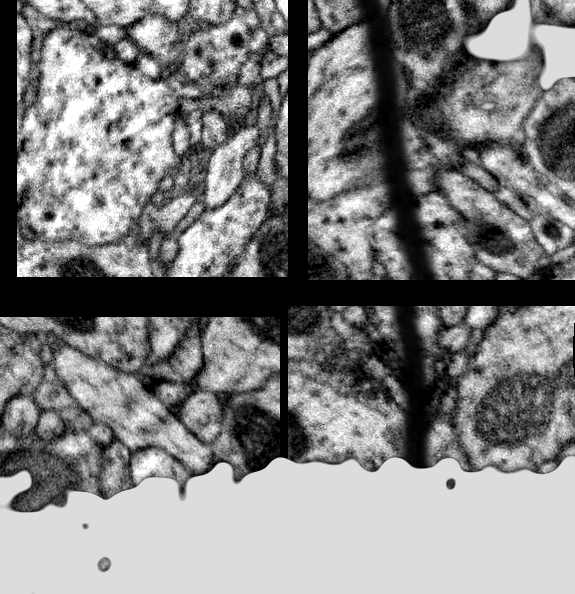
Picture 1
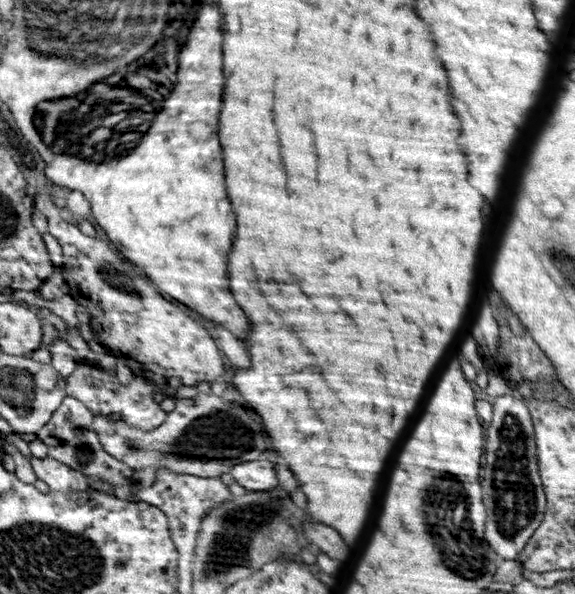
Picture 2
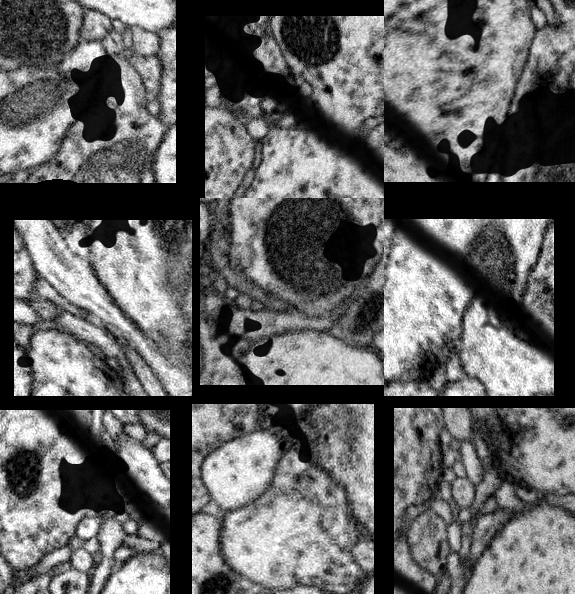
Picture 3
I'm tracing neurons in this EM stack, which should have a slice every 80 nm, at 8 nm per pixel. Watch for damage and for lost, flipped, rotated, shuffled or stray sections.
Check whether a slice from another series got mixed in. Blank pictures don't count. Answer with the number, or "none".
2

